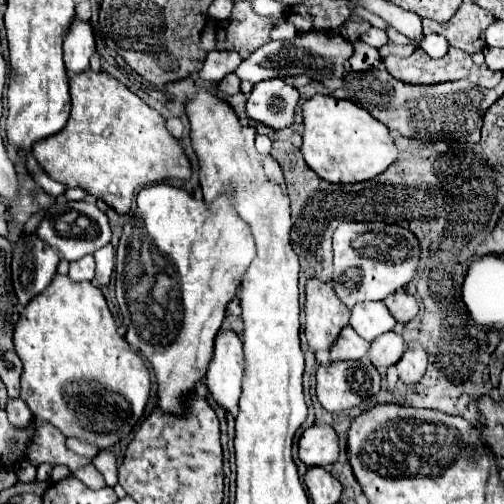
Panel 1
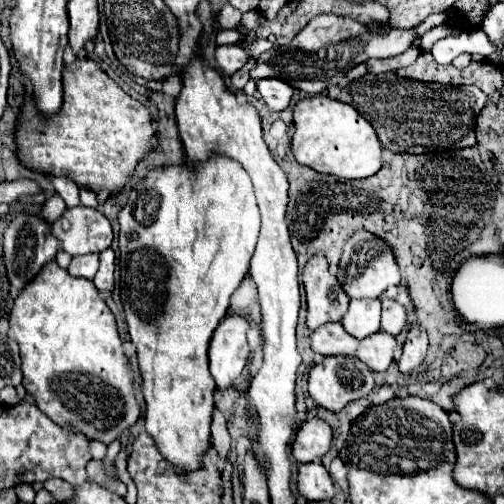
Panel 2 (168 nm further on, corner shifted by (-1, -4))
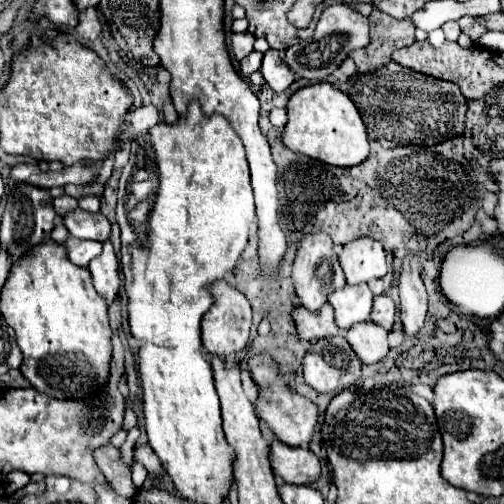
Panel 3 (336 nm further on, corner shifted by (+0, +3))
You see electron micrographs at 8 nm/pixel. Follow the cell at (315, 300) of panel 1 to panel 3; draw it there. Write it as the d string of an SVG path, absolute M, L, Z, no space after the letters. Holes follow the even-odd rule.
M314 232L314 234L306 234L300 240L296 260L292 266L292 280L294 280L294 288L296 288L296 296L298 296L300 304L312 312L316 312L318 308L322 308L322 304L328 302L330 292L346 286L344 272L338 264L334 250L332 250L332 240L328 234Z

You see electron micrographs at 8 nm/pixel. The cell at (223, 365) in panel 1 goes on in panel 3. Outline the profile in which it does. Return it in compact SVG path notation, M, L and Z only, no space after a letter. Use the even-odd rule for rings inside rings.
M224 280L216 282L212 286L212 292L214 292L216 302L202 318L202 344L210 356L228 360L230 356L234 356L246 348L248 336L250 336L250 326L252 326L252 308L250 308L248 298Z

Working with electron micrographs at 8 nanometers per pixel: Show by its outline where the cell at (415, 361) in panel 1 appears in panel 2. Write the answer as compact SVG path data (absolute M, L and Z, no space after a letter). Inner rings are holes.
M411 325L407 333L407 341L403 345L403 355L399 359L399 369L403 373L419 367L423 363L427 351L427 333L421 325Z

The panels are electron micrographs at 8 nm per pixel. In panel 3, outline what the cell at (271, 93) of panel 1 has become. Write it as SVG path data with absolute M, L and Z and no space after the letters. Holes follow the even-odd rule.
M268 50L264 53L260 74L276 94L284 92L294 82L294 72L286 68L286 64L282 62L282 54L278 50Z

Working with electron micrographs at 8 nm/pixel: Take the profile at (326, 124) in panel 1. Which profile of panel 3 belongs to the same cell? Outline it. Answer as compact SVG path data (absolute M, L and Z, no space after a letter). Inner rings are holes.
M328 82L300 88L288 102L288 122L282 140L292 152L300 152L330 166L358 166L370 154L366 126L352 100Z

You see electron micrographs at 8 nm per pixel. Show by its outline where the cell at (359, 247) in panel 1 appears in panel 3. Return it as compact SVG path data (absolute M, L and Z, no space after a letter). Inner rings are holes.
M360 236L344 244L338 260L348 284L370 282L388 274L386 250L378 240L370 236Z

